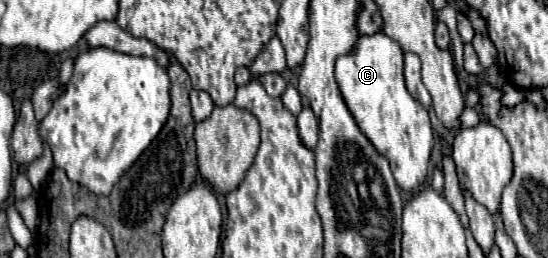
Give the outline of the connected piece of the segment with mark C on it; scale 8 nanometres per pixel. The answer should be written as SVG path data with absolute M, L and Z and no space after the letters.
M383 32L361 36L357 52L337 60L335 78L361 132L389 160L397 186L407 192L419 188L427 178L434 134L427 110L405 88L401 46Z

